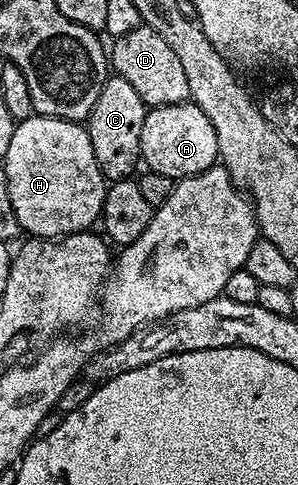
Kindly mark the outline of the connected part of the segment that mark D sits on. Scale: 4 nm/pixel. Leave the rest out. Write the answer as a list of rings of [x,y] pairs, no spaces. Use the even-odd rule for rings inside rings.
[[[140,24],[137,28],[133,28],[133,32],[114,39],[110,43],[109,66],[118,77],[129,80],[129,84],[133,84],[137,96],[141,96],[141,100],[148,108],[181,104],[191,97],[189,83],[185,80],[185,71],[181,69],[181,60],[177,60],[177,52],[173,52],[173,48],[169,48],[169,44],[165,44],[165,40],[161,40],[161,36],[157,36],[157,32],[153,32],[153,28],[148,26]]]

